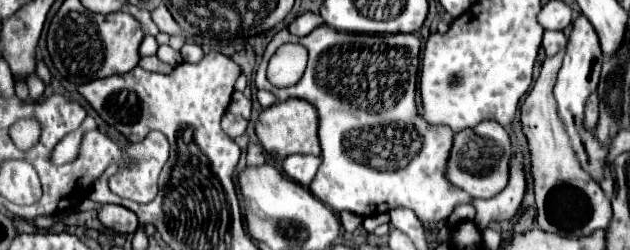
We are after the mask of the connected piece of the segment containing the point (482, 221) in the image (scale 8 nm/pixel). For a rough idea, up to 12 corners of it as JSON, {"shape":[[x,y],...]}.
{"shape":[[514,155],[510,181],[490,199],[474,199],[474,223],[512,219],[526,191],[526,179]]}

